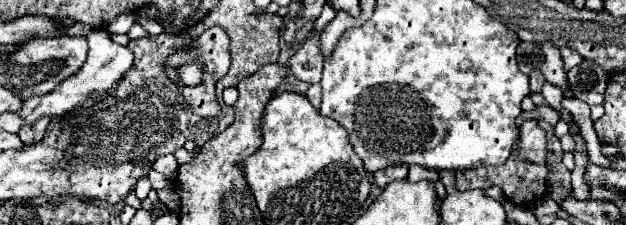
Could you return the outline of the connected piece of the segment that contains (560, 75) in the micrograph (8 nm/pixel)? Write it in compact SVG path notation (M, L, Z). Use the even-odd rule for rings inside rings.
M540 43L540 49L544 53L544 65L542 65L542 73L546 77L546 81L554 83L556 87L560 87L562 91L566 91L568 81L566 81L566 73L562 69L562 57L560 51L556 47L552 47L552 43Z

